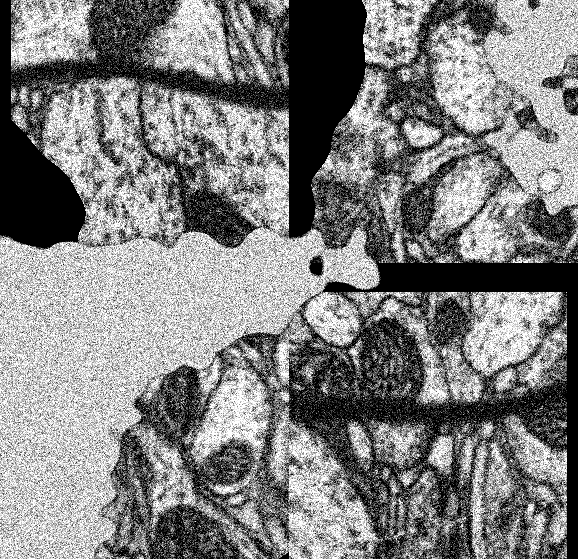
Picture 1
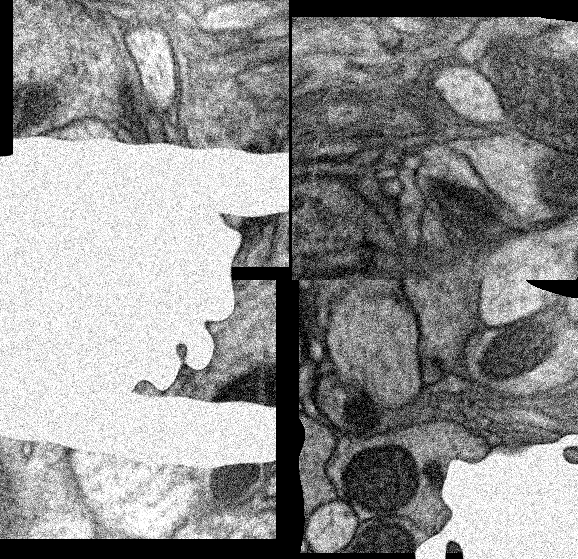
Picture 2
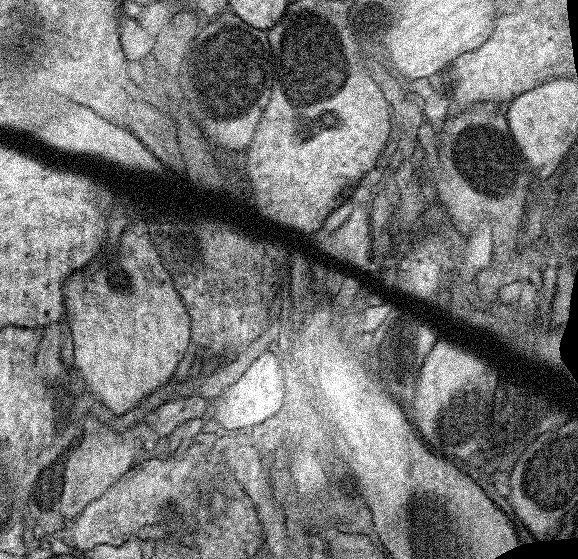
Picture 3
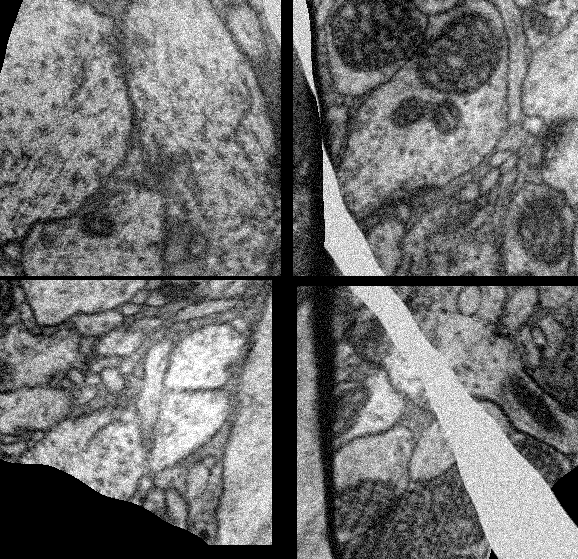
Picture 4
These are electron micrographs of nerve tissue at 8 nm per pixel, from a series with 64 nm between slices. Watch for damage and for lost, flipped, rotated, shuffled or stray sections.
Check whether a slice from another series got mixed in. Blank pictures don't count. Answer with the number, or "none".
none

